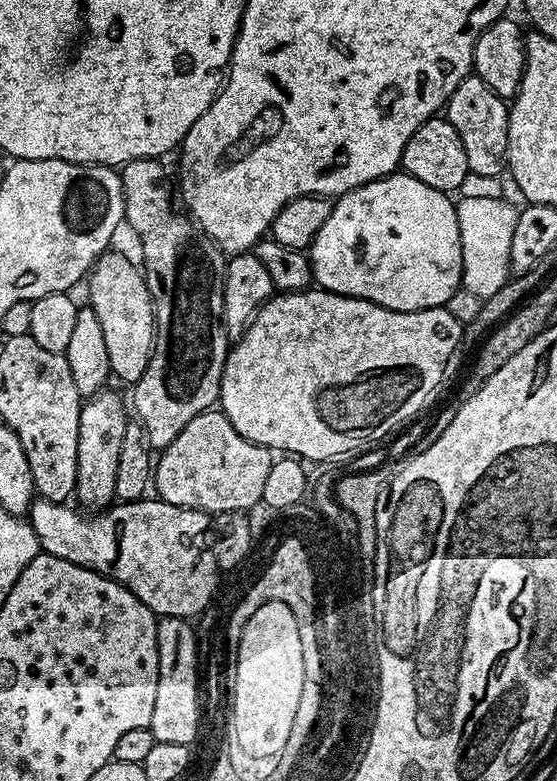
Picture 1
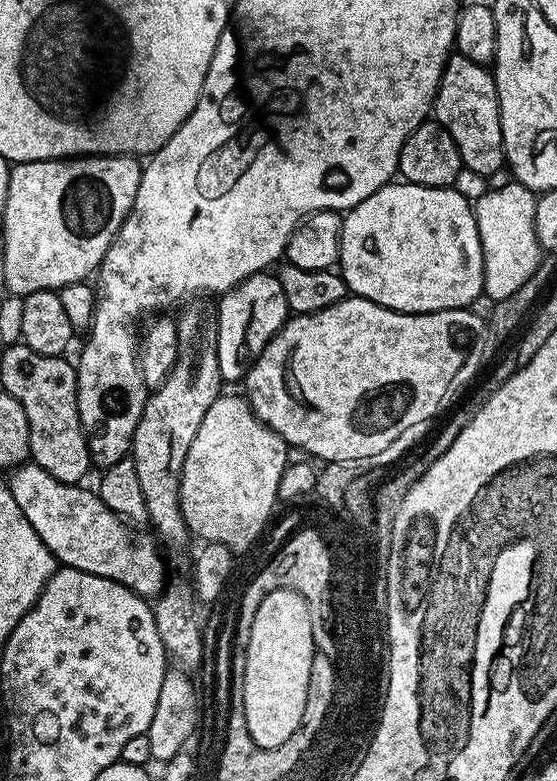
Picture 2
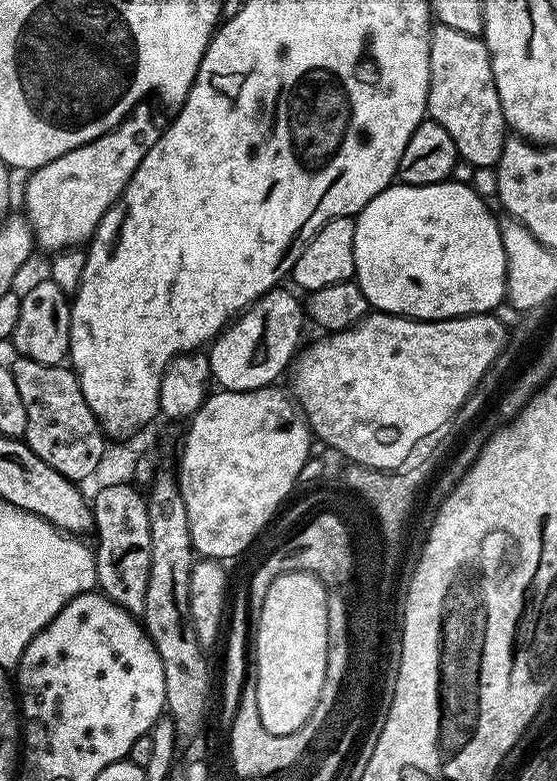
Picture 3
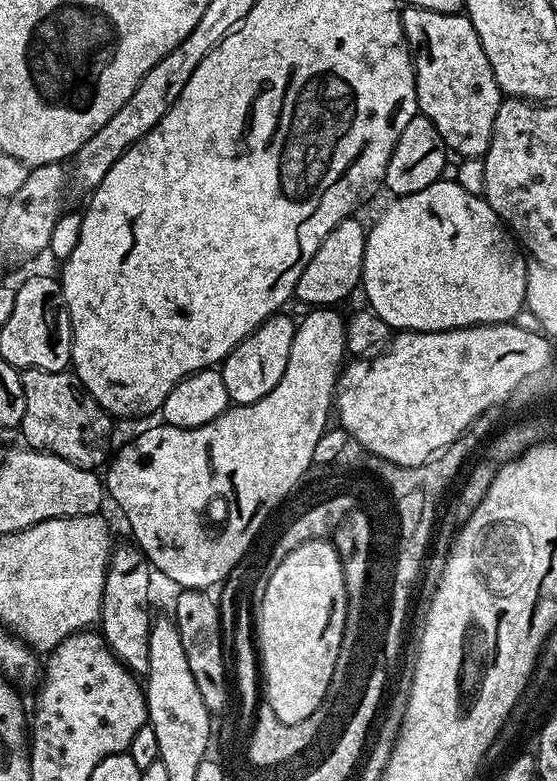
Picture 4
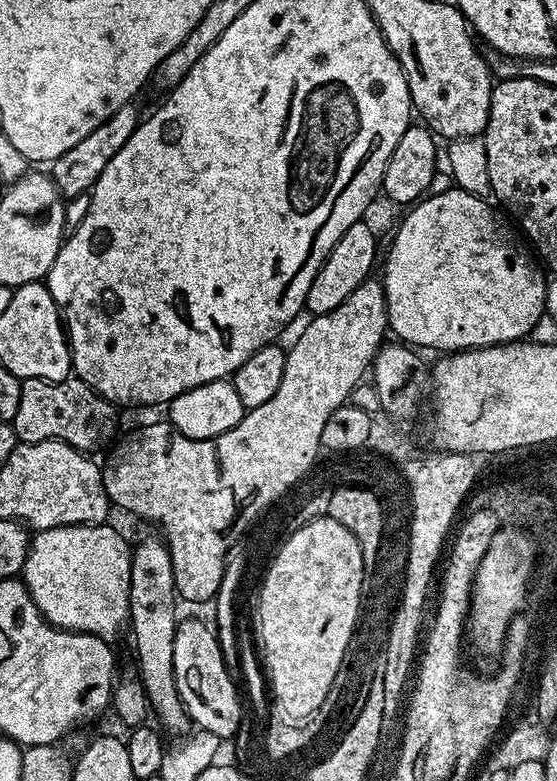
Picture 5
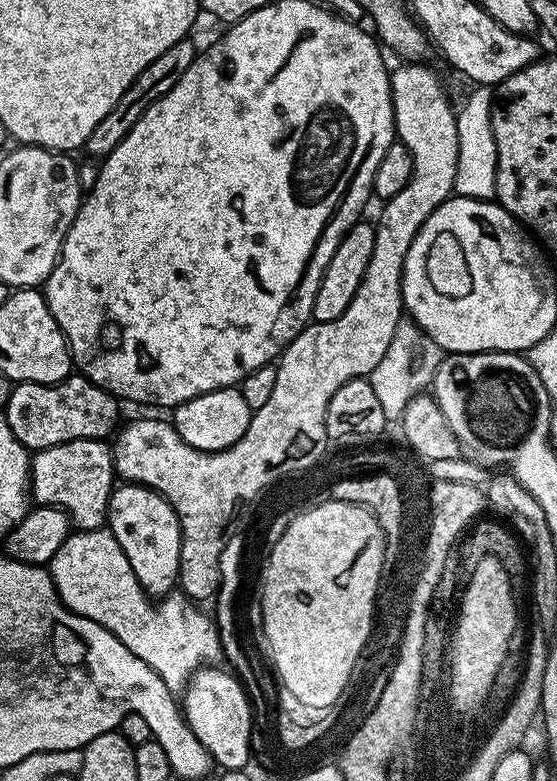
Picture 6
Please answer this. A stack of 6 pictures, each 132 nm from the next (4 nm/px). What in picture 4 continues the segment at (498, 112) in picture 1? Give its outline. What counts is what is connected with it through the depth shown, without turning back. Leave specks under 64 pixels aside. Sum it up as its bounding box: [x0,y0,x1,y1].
[400,7,502,158]

